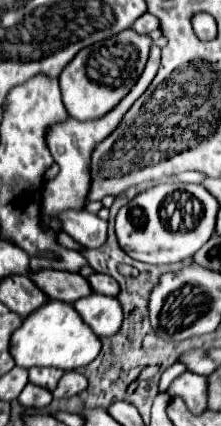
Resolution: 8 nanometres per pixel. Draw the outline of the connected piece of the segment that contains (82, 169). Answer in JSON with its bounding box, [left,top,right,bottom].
[43,45,161,231]

